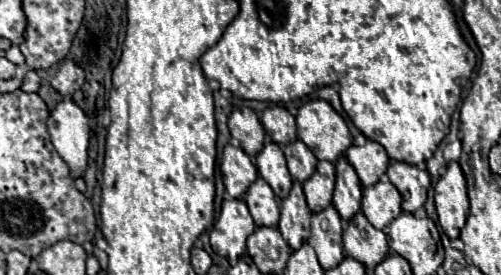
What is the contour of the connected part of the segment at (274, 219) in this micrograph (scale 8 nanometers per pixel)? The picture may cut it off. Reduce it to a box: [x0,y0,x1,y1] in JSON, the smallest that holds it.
[244,177,280,227]

